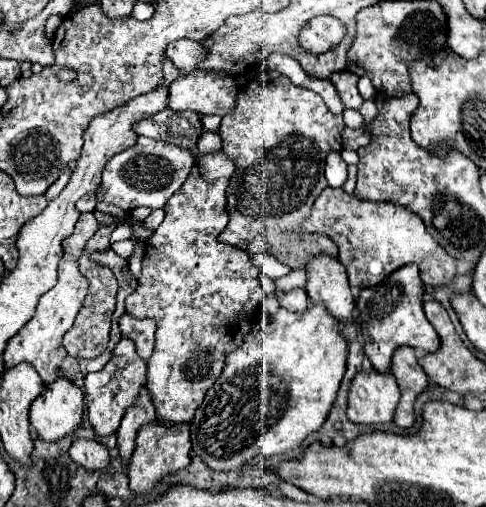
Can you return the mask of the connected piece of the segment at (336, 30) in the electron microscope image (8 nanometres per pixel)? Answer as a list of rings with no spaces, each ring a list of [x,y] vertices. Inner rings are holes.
[[[317,16],[299,32],[301,48],[313,56],[333,50],[343,38],[345,24],[335,16]]]

